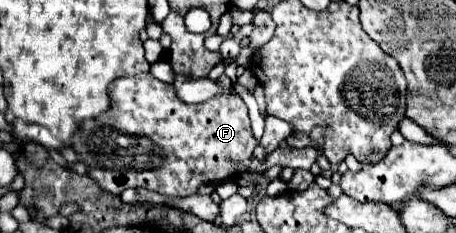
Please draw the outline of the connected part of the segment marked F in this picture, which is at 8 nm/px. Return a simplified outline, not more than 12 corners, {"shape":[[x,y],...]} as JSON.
{"shape":[[110,84],[72,148],[100,188],[186,198],[254,168],[238,96]]}

